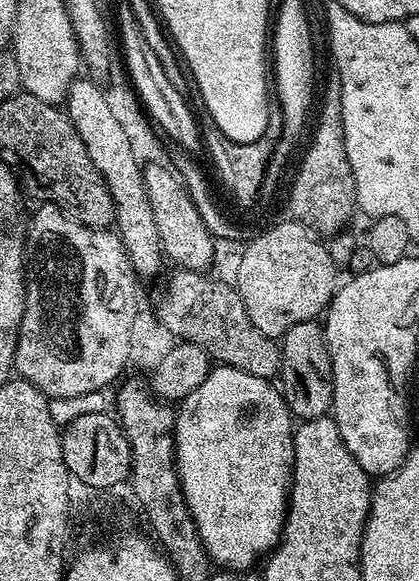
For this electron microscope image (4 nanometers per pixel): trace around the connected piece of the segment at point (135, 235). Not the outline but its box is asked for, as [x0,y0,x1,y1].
[68,77,166,279]

